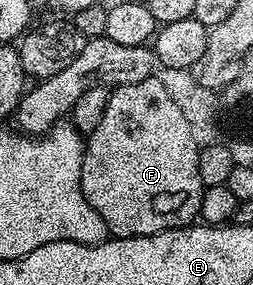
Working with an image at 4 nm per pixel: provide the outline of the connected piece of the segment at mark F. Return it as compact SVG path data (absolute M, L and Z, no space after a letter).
M151 78L144 82L117 85L110 92L110 97L104 110L104 118L100 122L100 126L96 126L96 130L89 133L88 139L84 144L84 151L82 153L82 189L84 190L84 198L90 203L92 210L96 210L96 214L100 214L100 218L104 218L106 231L114 238L124 236L151 236L169 228L181 228L189 225L198 216L200 202L202 201L203 187L200 182L198 150L199 146L195 139L192 138L191 127L187 119L184 118L183 111L176 106L176 102L173 101L172 95L168 94L168 90L164 88L162 81L157 78Z

